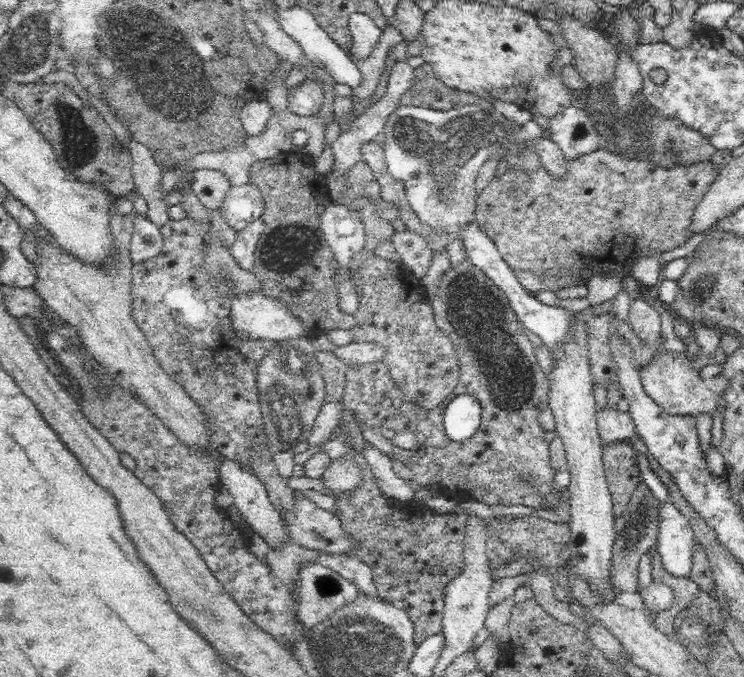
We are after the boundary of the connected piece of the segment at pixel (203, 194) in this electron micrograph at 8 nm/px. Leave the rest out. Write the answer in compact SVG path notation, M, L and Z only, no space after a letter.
M201 168L192 172L190 196L198 198L207 209L219 209L231 184L228 177L214 168Z

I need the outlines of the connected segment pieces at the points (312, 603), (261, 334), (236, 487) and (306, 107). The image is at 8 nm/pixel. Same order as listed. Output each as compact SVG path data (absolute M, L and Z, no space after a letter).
M303 562L299 572L298 586L295 586L293 590L293 594L297 596L297 620L304 623L308 630L322 619L327 619L335 610L352 602L359 595L360 590L356 585L317 562Z
M262 290L250 295L241 295L231 302L230 319L238 339L266 340L284 342L286 339L311 337L302 321L298 321L286 305L282 305L276 298L264 296Z
M228 457L221 459L219 477L221 484L232 494L233 504L238 507L242 519L248 526L264 538L269 547L279 547L288 538L288 531L284 529L283 517L269 503L263 482L255 473L246 471L246 467L242 467L238 461L232 461Z
M307 78L296 88L288 92L288 109L300 116L318 114L325 102L321 84Z

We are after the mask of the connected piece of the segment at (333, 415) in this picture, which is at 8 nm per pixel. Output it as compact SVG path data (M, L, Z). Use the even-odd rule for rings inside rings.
M336 400L336 402L325 402L313 422L310 430L310 436L307 442L310 448L322 448L325 443L333 439L333 434L338 426L338 420L343 413L343 402Z

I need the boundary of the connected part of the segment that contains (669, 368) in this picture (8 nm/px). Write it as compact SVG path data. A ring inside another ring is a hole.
M660 351L653 360L641 369L641 382L645 393L654 399L658 406L672 416L693 416L711 414L718 410L724 413L726 399L724 394L728 390L728 380L720 373L712 378L702 378L701 370L692 368L692 360L686 357L686 351Z

